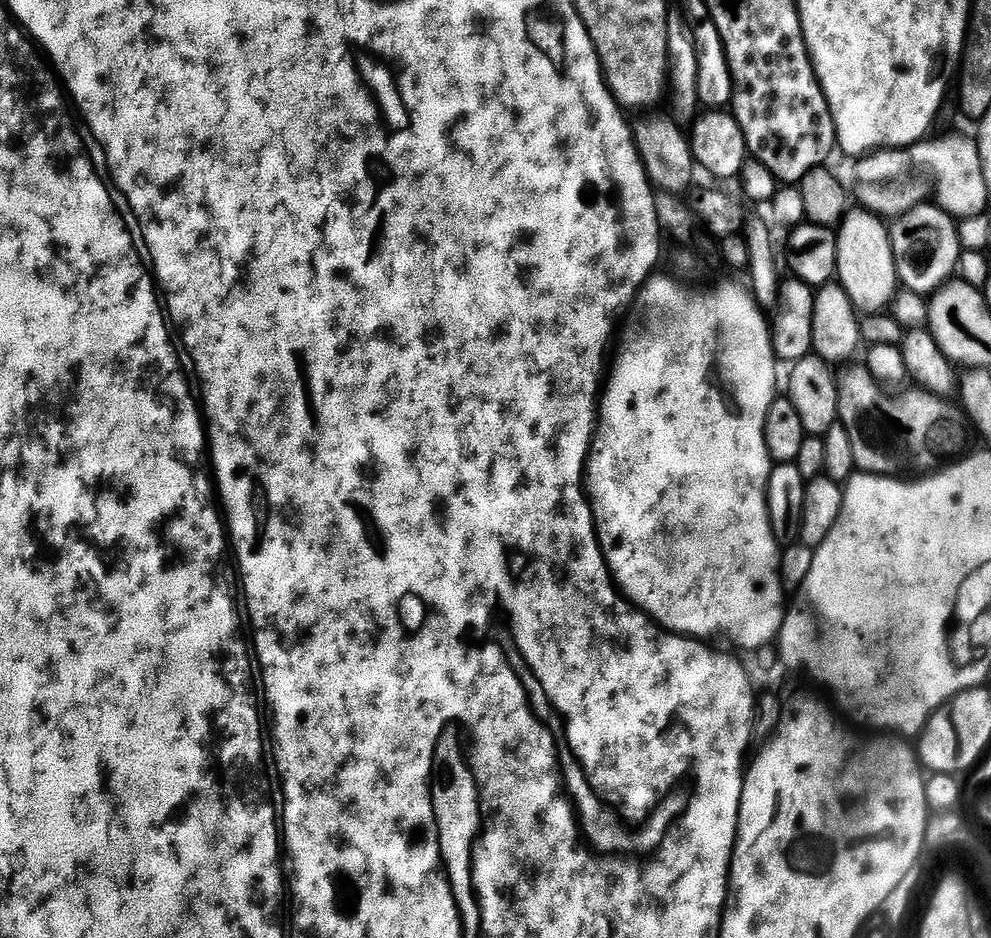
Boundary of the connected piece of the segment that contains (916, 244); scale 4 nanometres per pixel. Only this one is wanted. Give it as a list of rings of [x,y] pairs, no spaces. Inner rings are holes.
[[[924,202],[897,219],[890,231],[898,280],[903,287],[905,284],[909,288],[909,293],[927,297],[935,294],[957,275],[962,247],[960,229],[951,213],[945,212],[935,203]]]

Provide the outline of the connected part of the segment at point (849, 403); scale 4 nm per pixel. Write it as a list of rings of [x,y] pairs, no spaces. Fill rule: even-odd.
[[[860,366],[860,368],[848,368],[841,374],[841,421],[839,420],[839,423],[852,440],[856,467],[859,471],[874,472],[877,476],[920,474],[925,470],[932,470],[937,467],[936,456],[938,459],[944,460],[940,462],[948,462],[957,454],[965,451],[963,448],[964,443],[968,440],[968,436],[964,433],[963,422],[960,421],[961,413],[959,411],[956,413],[955,410],[948,405],[949,401],[947,399],[936,396],[934,393],[925,390],[916,391],[918,392],[908,392],[905,396],[889,394],[881,385],[877,384],[873,376],[869,374],[867,367],[864,366]]]

